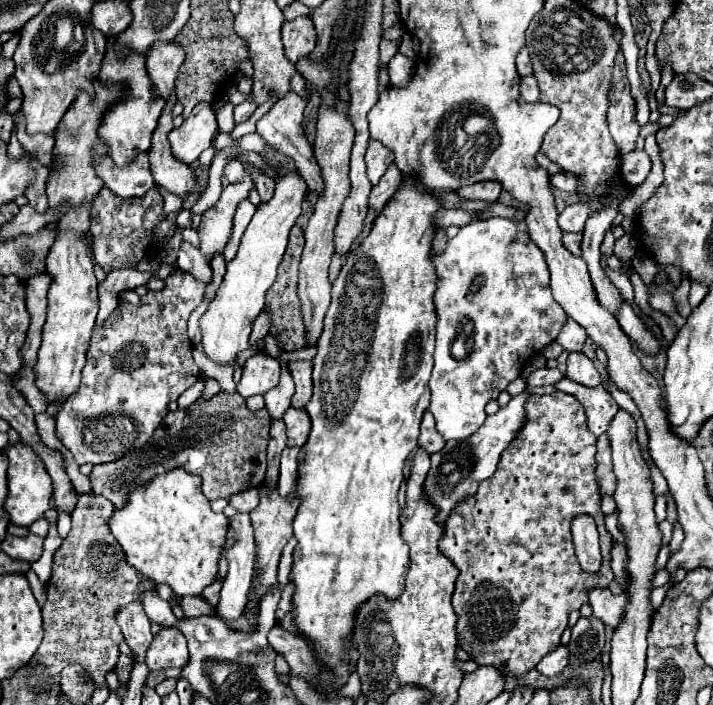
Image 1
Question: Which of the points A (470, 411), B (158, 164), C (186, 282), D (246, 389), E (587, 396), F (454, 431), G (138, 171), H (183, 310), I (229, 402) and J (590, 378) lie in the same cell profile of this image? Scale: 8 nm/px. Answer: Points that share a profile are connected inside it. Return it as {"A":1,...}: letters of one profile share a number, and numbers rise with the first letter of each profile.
{"A":1,"B":2,"C":3,"D":4,"E":5,"F":1,"G":6,"H":3,"I":7,"J":8}

